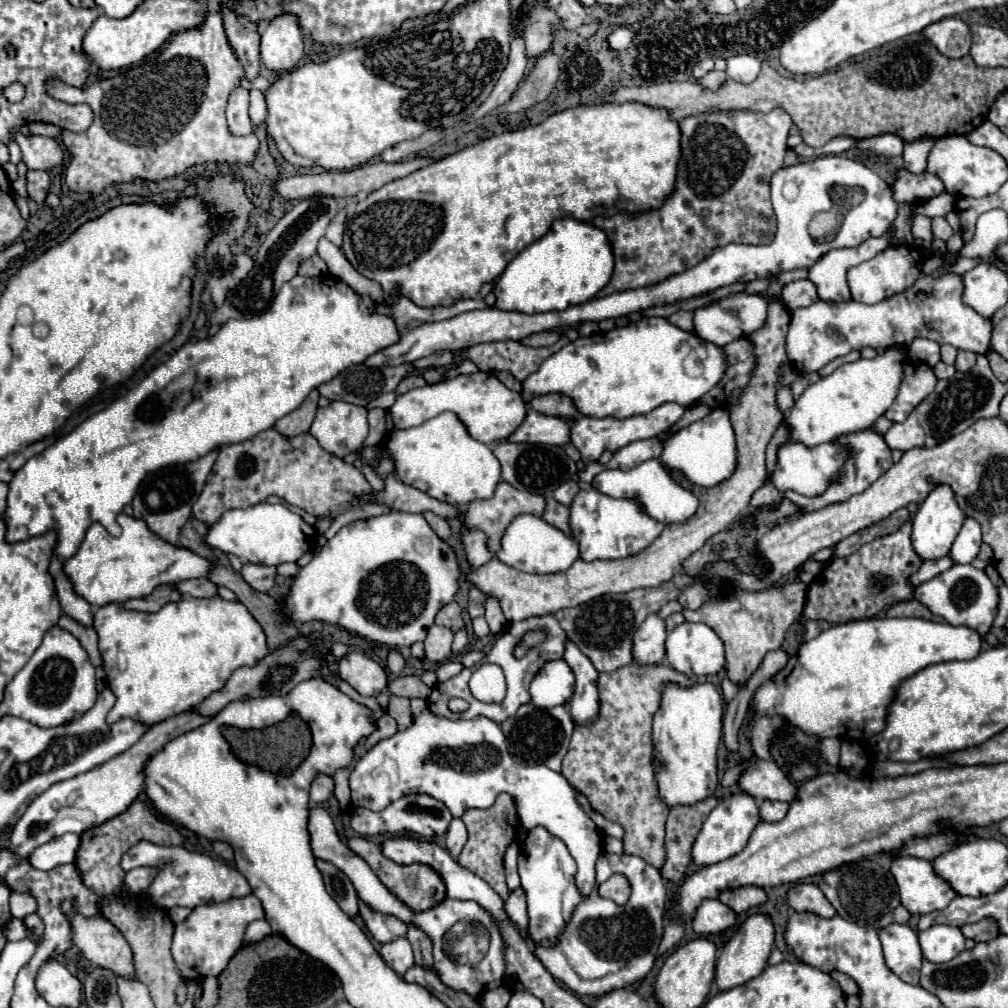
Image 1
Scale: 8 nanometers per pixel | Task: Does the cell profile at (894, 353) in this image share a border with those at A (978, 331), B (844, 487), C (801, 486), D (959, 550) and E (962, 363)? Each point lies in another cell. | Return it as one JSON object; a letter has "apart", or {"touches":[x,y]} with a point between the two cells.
{"A":{"touches":[894,346]},"B":{"touches":[852,432]},"C":{"touches":[807,445]},"D":"apart","E":"apart"}

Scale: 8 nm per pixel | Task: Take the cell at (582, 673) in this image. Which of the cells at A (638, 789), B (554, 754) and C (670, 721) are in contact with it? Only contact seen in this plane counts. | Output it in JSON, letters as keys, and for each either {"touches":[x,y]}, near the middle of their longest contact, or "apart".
{"A":{"touches":[598,703]},"B":{"touches":[570,714]},"C":"apart"}

